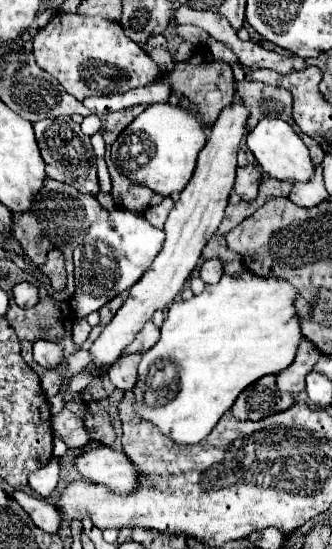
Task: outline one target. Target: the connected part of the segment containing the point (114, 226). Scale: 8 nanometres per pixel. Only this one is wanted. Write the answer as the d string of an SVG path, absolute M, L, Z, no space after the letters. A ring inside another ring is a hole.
M112 209L106 221L94 223L84 235L84 241L74 249L74 297L78 301L78 315L84 317L94 313L106 301L130 289L152 265L152 259L162 249L162 243L164 231L152 227L142 215Z

